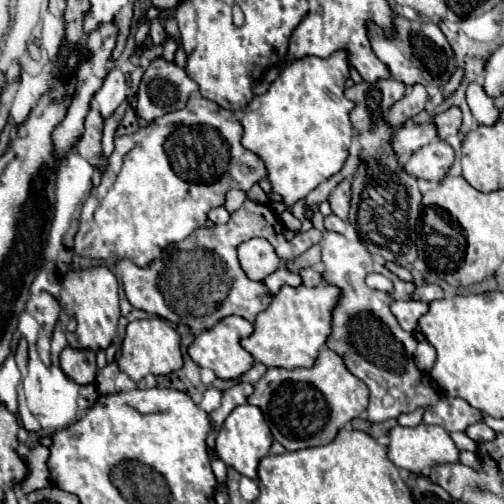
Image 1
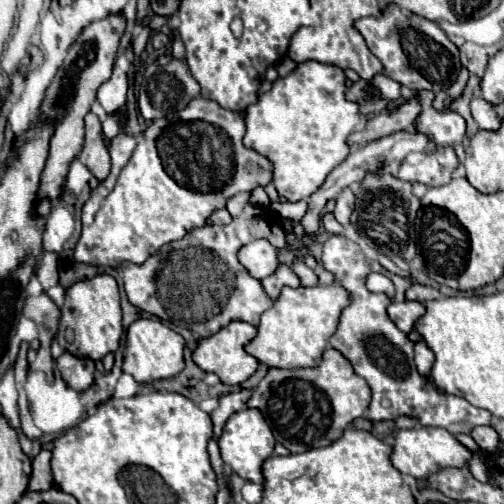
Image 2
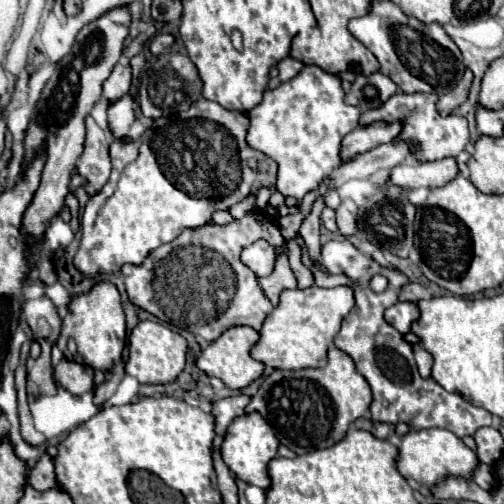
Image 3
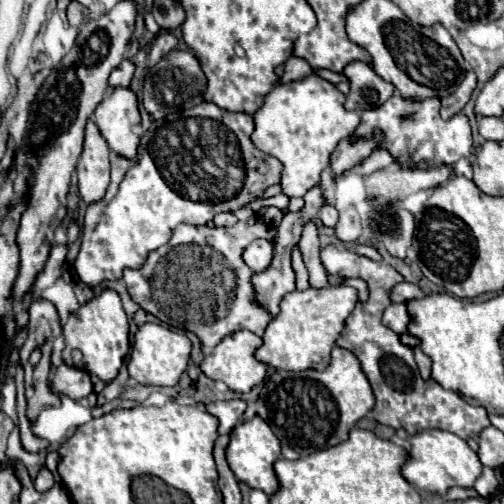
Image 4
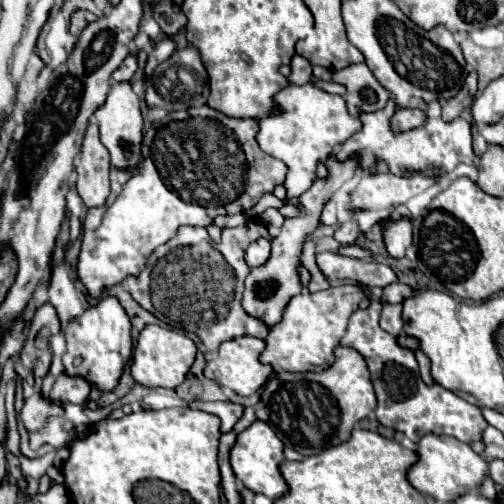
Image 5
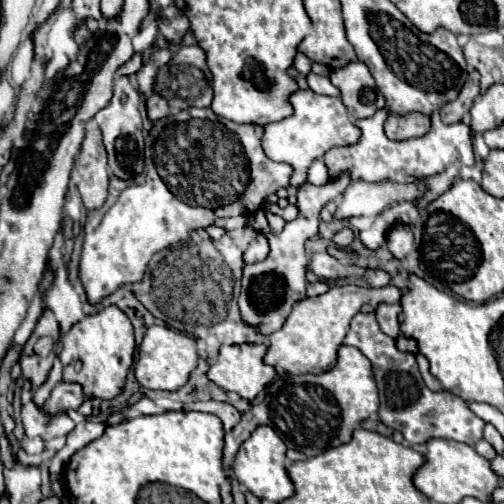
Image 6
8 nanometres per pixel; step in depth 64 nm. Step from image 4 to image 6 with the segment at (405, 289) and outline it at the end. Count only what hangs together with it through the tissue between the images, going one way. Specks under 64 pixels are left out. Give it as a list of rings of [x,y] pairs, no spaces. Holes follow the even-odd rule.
[[[336,286],[330,288],[324,296],[306,298],[288,316],[284,328],[270,336],[270,348],[264,358],[268,366],[282,368],[288,374],[322,374],[336,364],[336,352],[344,342],[344,336],[350,328],[350,320],[360,312],[362,304],[396,304],[402,296],[402,290],[396,286],[384,288],[360,288],[360,286]]]

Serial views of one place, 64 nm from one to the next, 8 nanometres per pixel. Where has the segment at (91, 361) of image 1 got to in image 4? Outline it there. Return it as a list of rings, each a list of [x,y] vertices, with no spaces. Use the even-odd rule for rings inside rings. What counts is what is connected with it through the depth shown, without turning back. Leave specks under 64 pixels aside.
[[[62,364],[56,368],[56,378],[52,380],[50,390],[54,394],[64,394],[72,400],[82,400],[92,392],[92,380],[88,372]]]

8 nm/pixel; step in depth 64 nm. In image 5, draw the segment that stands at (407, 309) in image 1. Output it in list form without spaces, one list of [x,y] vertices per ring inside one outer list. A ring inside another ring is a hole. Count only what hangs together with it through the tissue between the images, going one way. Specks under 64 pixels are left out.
[[[382,304],[380,314],[380,326],[392,336],[398,336],[402,332],[402,304]]]

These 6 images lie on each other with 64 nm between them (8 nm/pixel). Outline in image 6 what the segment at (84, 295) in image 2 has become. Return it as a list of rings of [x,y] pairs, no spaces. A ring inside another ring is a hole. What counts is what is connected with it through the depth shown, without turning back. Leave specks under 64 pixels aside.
[[[104,308],[96,316],[88,316],[82,322],[74,324],[70,332],[62,334],[62,352],[58,354],[64,370],[62,380],[70,384],[80,384],[84,398],[112,400],[116,398],[126,384],[126,374],[134,362],[134,330],[118,308]]]

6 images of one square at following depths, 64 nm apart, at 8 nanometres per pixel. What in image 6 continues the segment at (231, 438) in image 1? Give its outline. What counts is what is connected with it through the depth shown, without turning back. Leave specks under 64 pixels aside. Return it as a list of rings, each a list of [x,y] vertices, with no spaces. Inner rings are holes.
[[[256,428],[252,436],[240,446],[232,472],[240,484],[244,484],[254,496],[270,502],[282,502],[294,494],[294,484],[288,476],[288,458],[286,458],[286,444],[272,428]]]

